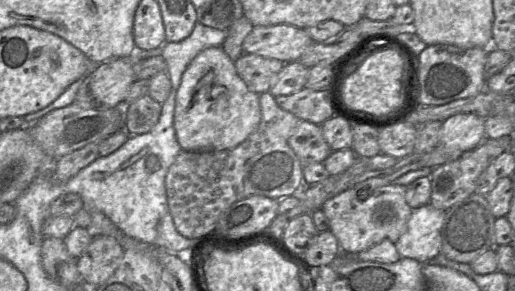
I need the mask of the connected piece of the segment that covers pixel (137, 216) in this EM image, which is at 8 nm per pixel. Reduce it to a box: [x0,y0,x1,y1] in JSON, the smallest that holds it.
[41,89,208,253]

